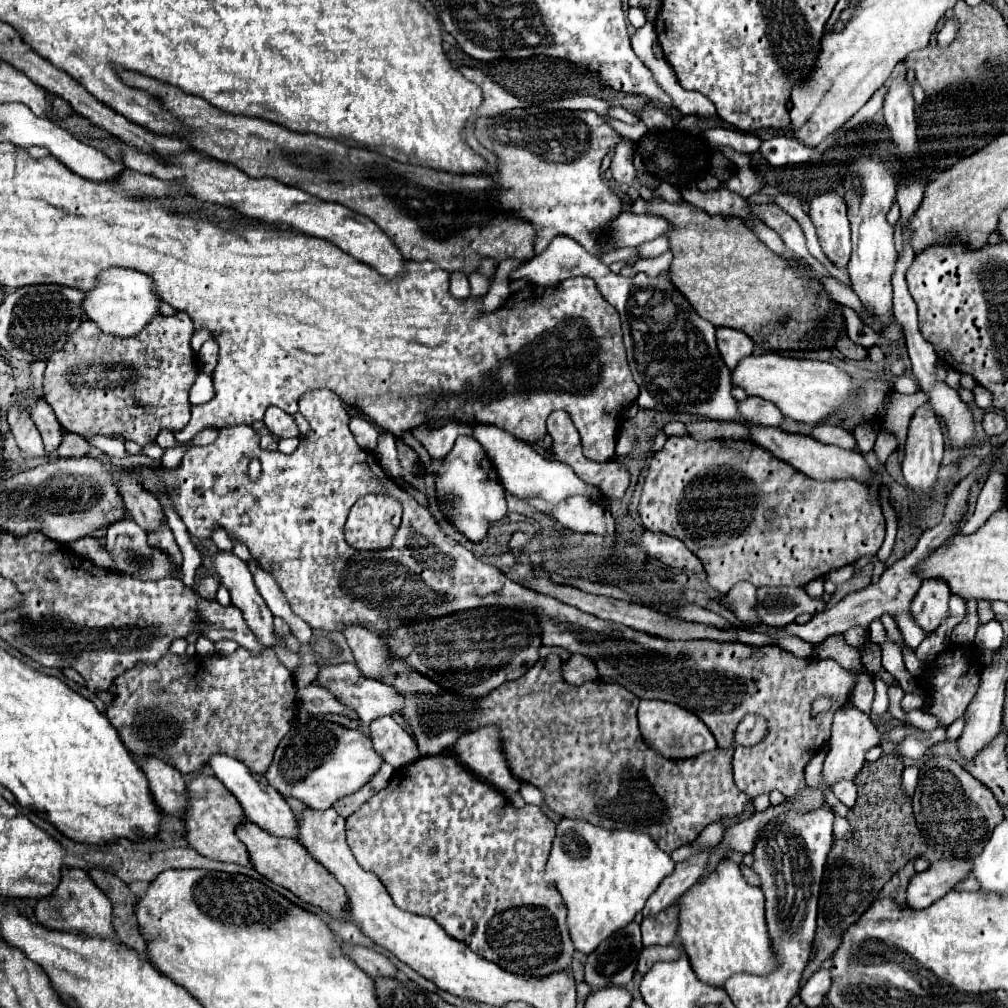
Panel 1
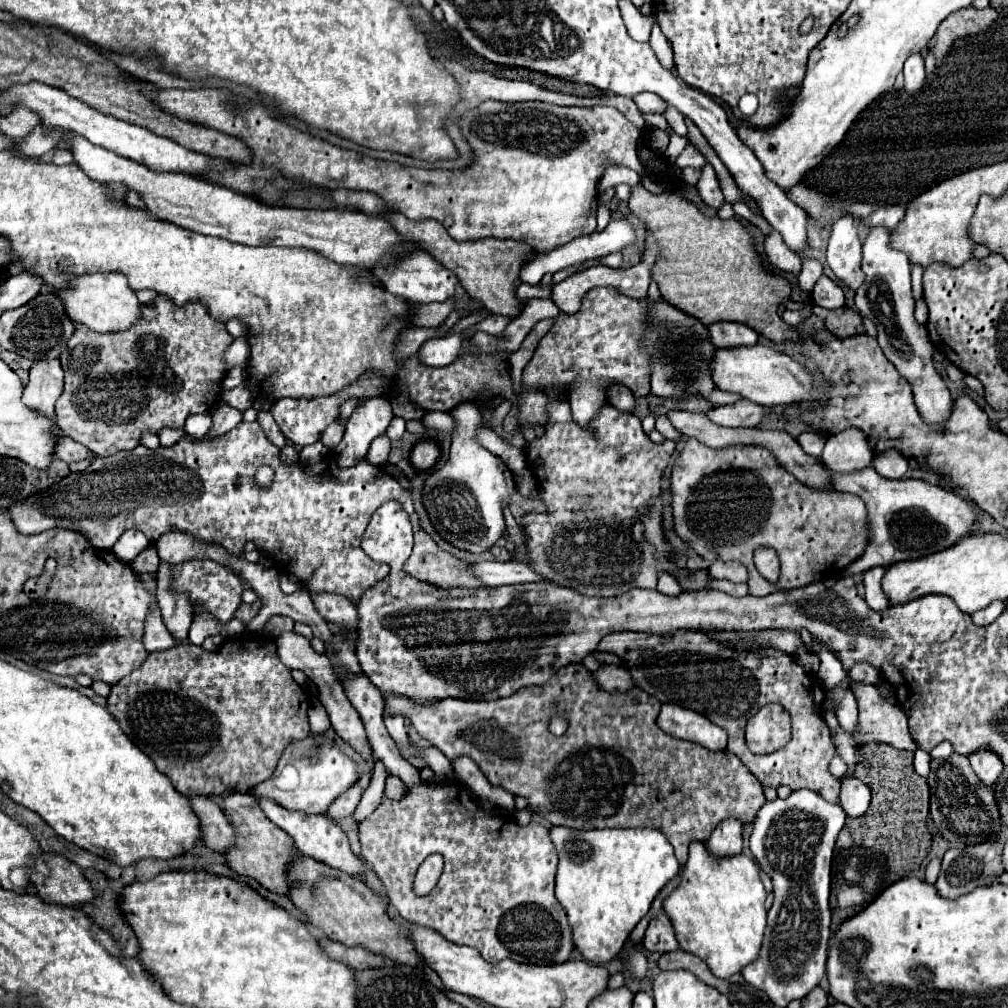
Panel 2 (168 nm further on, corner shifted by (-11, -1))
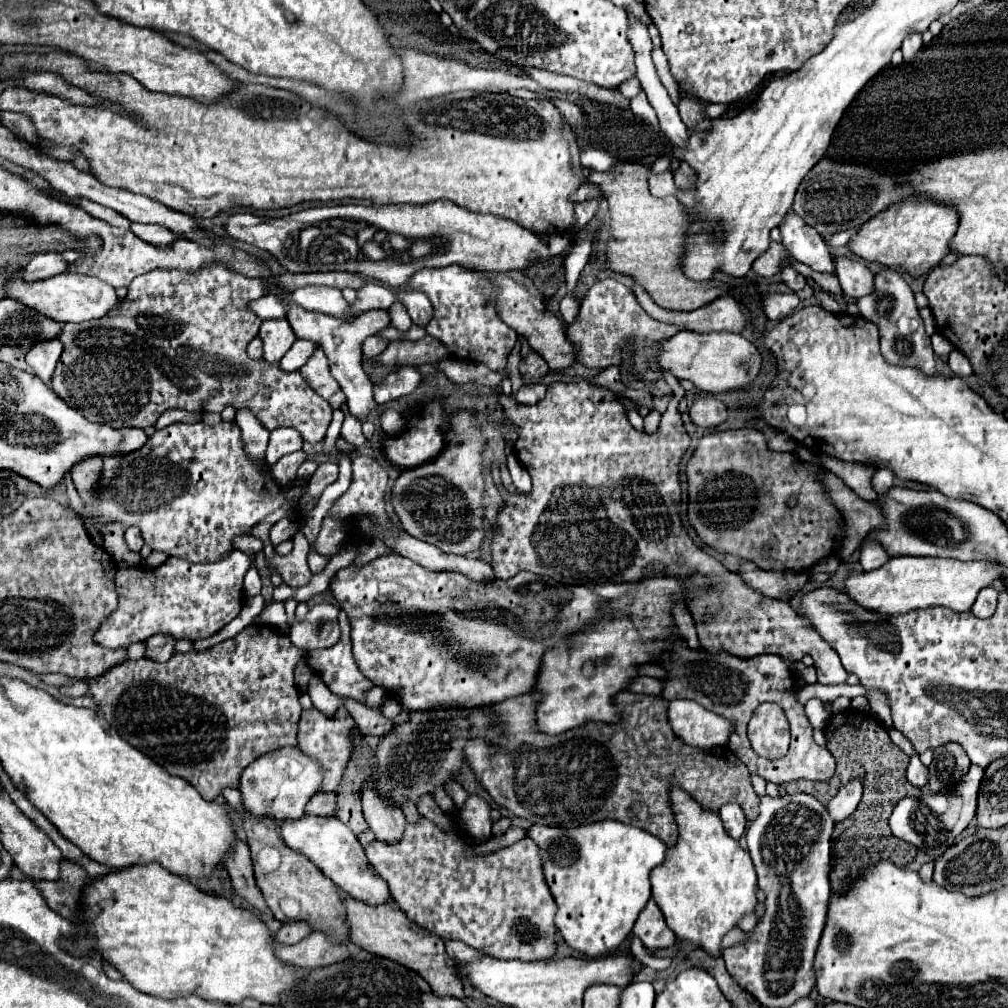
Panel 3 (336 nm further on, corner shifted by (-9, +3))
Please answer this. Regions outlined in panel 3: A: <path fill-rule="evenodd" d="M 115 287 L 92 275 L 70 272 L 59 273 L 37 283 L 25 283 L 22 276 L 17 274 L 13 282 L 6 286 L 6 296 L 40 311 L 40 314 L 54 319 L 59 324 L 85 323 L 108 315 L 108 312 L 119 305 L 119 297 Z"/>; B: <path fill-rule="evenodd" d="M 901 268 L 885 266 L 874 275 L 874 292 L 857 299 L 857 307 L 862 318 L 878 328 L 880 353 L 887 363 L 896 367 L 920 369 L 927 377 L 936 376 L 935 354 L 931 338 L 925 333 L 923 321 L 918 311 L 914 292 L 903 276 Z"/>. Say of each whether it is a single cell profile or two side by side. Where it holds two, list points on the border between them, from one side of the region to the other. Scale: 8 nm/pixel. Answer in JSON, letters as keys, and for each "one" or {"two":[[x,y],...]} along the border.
{"A":"one","B":"one"}

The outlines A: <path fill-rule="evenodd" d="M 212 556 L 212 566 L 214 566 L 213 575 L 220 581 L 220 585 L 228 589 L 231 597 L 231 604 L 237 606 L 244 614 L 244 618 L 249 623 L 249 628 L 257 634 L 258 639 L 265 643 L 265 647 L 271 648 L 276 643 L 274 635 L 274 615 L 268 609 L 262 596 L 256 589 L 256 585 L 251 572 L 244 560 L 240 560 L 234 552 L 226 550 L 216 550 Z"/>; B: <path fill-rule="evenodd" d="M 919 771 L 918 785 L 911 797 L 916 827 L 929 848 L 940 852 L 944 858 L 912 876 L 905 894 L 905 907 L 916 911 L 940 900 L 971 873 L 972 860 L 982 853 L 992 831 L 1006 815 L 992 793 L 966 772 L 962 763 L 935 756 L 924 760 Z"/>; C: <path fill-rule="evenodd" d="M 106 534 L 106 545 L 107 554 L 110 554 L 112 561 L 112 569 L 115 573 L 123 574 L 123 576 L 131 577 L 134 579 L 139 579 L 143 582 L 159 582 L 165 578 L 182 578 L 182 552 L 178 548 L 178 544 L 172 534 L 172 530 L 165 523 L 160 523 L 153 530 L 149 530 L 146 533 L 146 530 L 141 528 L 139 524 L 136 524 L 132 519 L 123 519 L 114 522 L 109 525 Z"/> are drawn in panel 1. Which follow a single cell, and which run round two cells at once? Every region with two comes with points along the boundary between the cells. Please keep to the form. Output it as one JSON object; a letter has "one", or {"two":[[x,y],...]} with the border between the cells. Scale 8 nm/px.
{"A":"one","B":{"two":[[944,858],[966,858],[971,860]]},"C":{"two":[[147,533],[146,536],[153,545],[159,546],[179,564]]}}

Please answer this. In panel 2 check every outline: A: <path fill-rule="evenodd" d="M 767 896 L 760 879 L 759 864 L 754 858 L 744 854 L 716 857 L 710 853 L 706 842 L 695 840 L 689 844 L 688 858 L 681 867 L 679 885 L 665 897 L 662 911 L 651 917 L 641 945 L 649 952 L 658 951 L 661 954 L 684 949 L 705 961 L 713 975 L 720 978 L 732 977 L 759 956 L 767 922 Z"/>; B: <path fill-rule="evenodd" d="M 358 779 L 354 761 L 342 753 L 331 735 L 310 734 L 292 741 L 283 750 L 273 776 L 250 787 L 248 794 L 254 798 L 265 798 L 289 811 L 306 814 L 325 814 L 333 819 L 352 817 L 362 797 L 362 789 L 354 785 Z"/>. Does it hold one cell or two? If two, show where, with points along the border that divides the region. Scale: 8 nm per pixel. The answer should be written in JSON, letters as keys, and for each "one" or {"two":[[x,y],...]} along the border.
{"A":{"two":[[662,909],[672,924],[674,937],[680,947]]},"B":{"two":[[353,783],[327,807],[326,812]]}}

